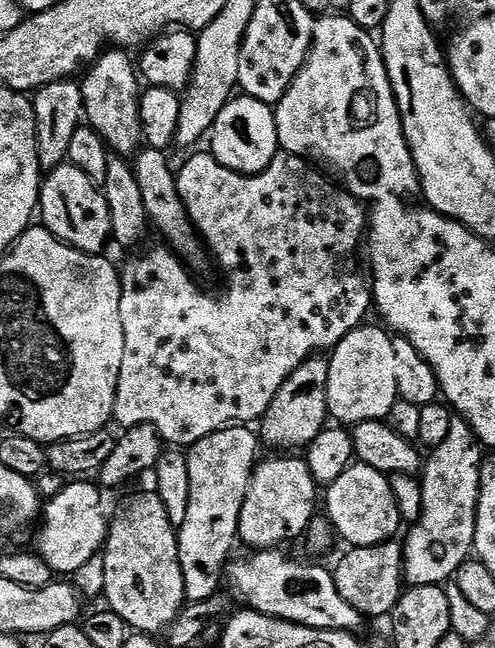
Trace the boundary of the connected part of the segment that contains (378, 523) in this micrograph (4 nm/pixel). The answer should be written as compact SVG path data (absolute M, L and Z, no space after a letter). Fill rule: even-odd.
M352 462L347 465L345 472L340 477L338 477L338 479L334 481L333 484L329 485L326 488L326 494L328 494L328 497L326 497L324 500L325 506L328 507L326 519L328 523L332 525L335 535L339 537L339 539L341 536L341 538L344 539L346 543L348 543L348 546L351 546L352 548L369 548L370 546L374 546L375 544L387 544L393 539L393 537L395 537L392 535L394 535L395 532L400 528L400 508L398 505L396 505L396 496L394 493L392 493L392 488L388 484L391 484L389 477L385 476L384 473L379 472L378 470L374 470L373 468L366 466L365 464Z

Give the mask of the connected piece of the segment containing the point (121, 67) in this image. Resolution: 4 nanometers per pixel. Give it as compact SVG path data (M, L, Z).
M118 48L101 53L85 71L81 79L80 93L83 98L85 123L99 134L101 140L111 150L120 154L130 153L141 145L143 132L140 124L140 98L142 86L128 55Z

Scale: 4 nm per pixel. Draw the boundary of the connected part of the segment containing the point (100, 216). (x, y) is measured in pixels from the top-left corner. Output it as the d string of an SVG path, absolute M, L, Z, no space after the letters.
M65 162L51 169L40 185L38 216L43 227L54 234L63 244L85 252L88 256L99 256L112 240L112 219L108 203L97 181L92 180L74 163Z

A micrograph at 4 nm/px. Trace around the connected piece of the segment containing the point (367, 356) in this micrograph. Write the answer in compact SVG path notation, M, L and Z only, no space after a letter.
M361 326L346 334L346 338L342 338L342 342L331 349L328 360L328 385L325 390L328 415L333 421L347 426L371 420L387 421L398 399L394 378L396 351L392 345L393 337L383 327L368 327Z

